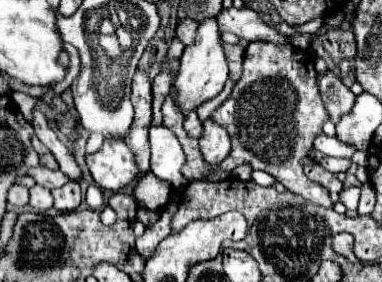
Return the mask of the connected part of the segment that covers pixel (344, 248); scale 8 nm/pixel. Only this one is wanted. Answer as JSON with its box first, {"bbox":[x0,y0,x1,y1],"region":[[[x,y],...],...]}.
{"bbox":[334,234,358,262],"region":[[[338,234],[338,236],[334,236],[334,250],[338,254],[342,254],[350,262],[358,262],[358,258],[356,258],[356,254],[352,250],[352,244],[354,244],[354,240],[352,240],[350,234]]]}

